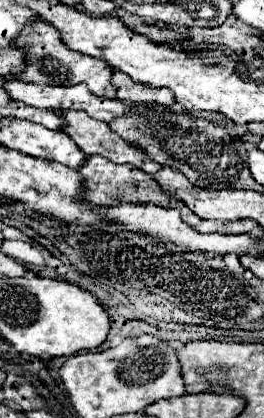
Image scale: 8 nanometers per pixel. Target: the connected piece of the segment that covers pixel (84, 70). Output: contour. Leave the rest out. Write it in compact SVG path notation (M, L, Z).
M50 23L30 25L30 29L26 29L26 33L22 33L22 45L26 45L26 51L30 53L30 67L26 73L22 73L22 77L18 77L20 81L64 85L64 87L86 83L88 89L98 97L106 97L106 99L116 97L116 87L110 81L114 69L108 65L108 61L68 49L66 43L62 41L60 33Z

